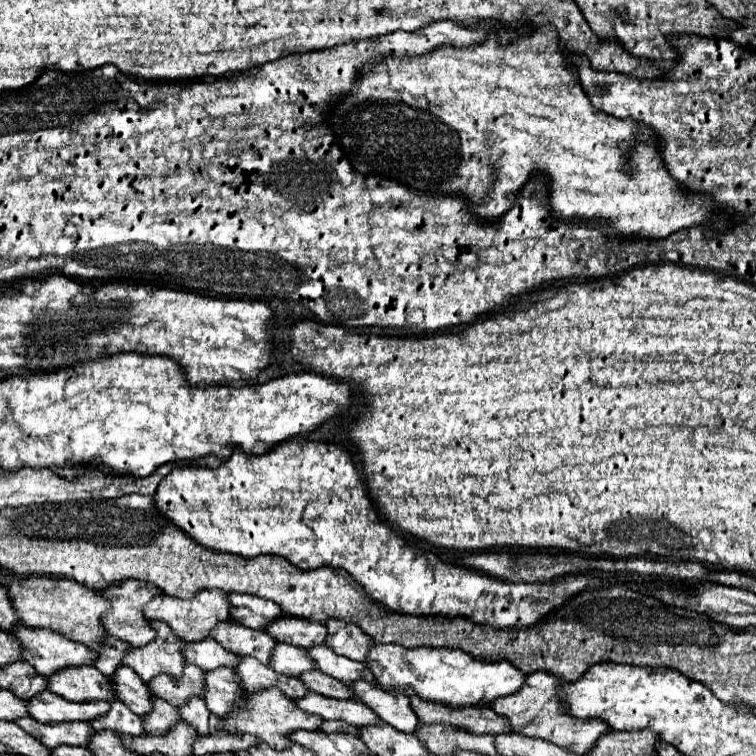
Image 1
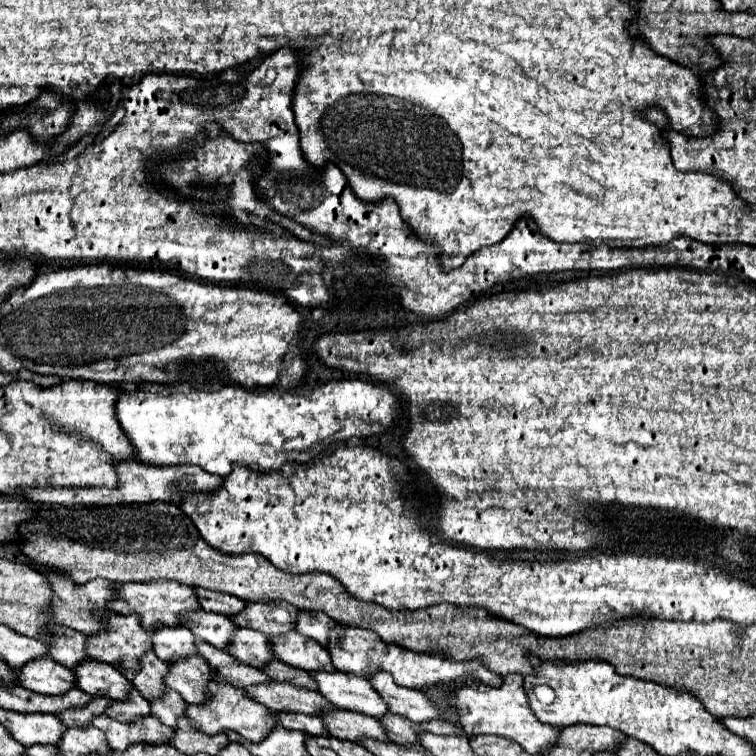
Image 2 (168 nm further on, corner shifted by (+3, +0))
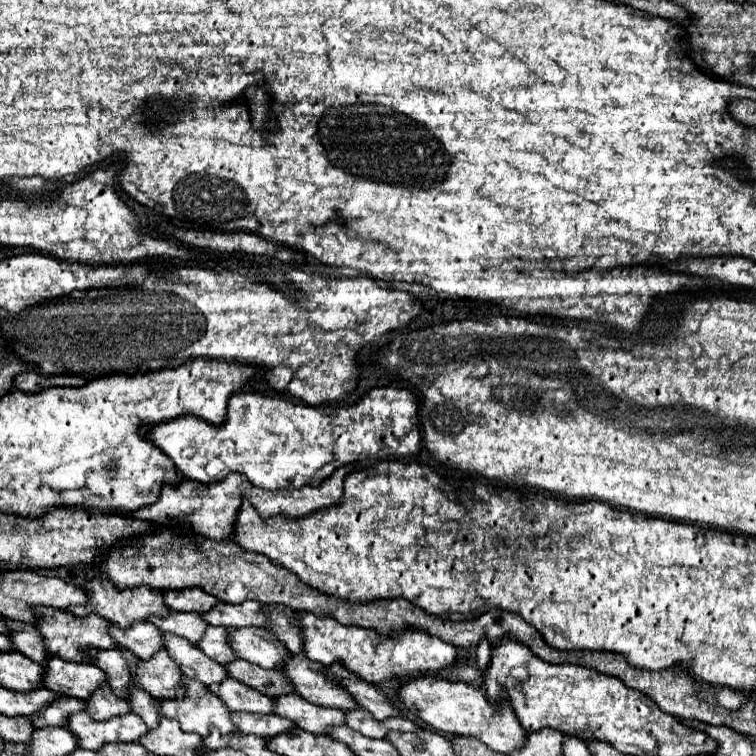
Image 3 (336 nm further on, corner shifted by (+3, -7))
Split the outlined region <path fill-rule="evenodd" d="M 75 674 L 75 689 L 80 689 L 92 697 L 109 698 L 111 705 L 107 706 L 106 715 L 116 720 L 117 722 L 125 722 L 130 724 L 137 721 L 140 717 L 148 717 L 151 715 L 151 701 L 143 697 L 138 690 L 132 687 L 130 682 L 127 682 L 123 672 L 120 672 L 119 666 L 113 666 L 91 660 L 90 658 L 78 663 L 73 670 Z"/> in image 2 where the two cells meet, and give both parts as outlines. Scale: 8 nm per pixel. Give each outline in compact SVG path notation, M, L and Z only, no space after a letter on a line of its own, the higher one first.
M91 660L78 663L73 670L75 674L75 689L80 689L92 697L103 697L112 700L128 698L132 684L127 682L119 666L113 666Z
M132 687L128 698L111 701L111 705L107 706L106 715L117 722L130 724L139 720L140 717L151 715L151 701L148 701L143 697L143 694Z

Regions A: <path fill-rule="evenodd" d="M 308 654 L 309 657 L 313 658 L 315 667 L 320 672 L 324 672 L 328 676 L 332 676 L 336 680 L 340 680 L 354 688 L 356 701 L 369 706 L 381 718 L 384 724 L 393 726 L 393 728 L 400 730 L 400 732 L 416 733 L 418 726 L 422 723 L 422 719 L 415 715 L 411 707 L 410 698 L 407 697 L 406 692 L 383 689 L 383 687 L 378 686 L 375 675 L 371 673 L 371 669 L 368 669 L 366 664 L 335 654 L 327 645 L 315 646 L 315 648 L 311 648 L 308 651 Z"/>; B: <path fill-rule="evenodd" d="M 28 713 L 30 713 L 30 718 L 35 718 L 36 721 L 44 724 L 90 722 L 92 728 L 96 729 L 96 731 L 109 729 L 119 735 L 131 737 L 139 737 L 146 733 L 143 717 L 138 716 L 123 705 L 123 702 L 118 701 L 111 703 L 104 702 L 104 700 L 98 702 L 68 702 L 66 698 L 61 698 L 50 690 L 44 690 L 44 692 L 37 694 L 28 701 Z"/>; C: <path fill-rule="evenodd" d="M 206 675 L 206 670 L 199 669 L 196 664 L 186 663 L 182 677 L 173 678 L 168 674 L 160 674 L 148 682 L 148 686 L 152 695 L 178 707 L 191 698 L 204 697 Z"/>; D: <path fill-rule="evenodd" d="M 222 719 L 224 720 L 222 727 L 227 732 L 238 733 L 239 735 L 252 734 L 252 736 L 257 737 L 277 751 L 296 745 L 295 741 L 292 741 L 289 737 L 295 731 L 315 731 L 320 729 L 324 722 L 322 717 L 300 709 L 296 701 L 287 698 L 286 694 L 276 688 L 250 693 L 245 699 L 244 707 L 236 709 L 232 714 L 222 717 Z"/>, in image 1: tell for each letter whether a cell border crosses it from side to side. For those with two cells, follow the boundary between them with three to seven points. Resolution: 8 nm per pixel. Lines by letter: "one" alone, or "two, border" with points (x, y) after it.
A: two, border (349, 684), (362, 679), (377, 685)
B: two, border (110, 703), (110, 708), (103, 715), (89, 721)
C: one
D: one

